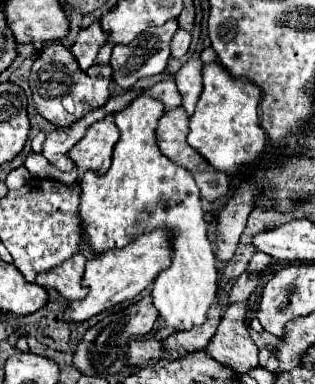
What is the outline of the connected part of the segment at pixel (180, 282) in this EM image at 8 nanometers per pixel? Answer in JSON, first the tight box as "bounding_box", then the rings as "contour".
{"bounding_box":[80,95,218,331],"contour":[[[138,95],[126,109],[118,111],[114,115],[114,123],[120,131],[120,139],[114,145],[112,151],[112,165],[104,177],[96,177],[94,173],[86,173],[80,183],[80,217],[86,227],[88,243],[94,247],[96,253],[102,253],[104,249],[122,249],[136,237],[150,233],[154,229],[166,229],[172,237],[172,263],[168,269],[160,271],[152,285],[152,303],[158,309],[160,317],[168,327],[186,331],[194,325],[200,325],[206,321],[206,311],[212,303],[212,299],[218,293],[218,269],[216,269],[216,255],[208,241],[208,225],[204,221],[204,209],[200,201],[200,191],[194,183],[194,177],[180,169],[178,165],[172,165],[168,157],[164,157],[156,143],[156,127],[158,119],[164,115],[162,101],[150,97],[150,95]]]}

